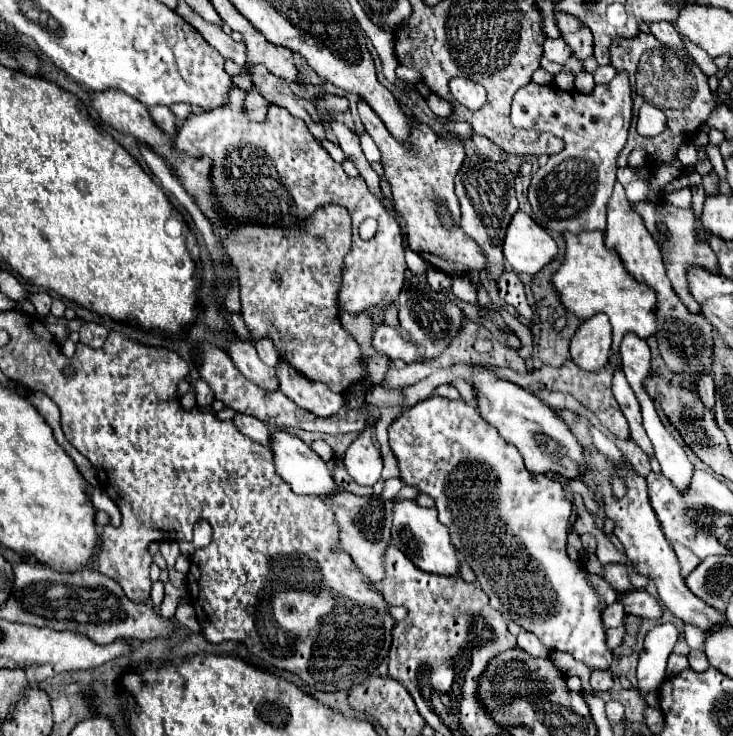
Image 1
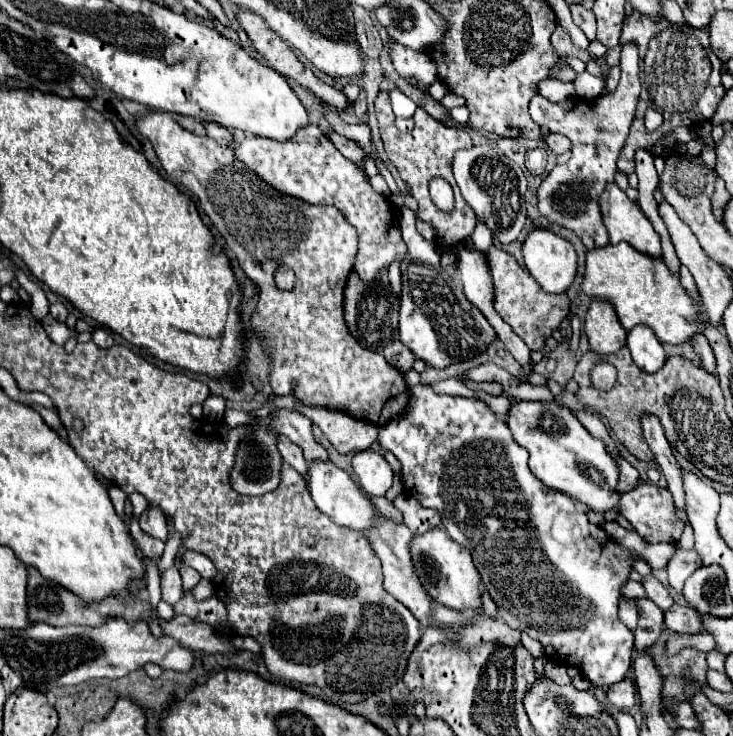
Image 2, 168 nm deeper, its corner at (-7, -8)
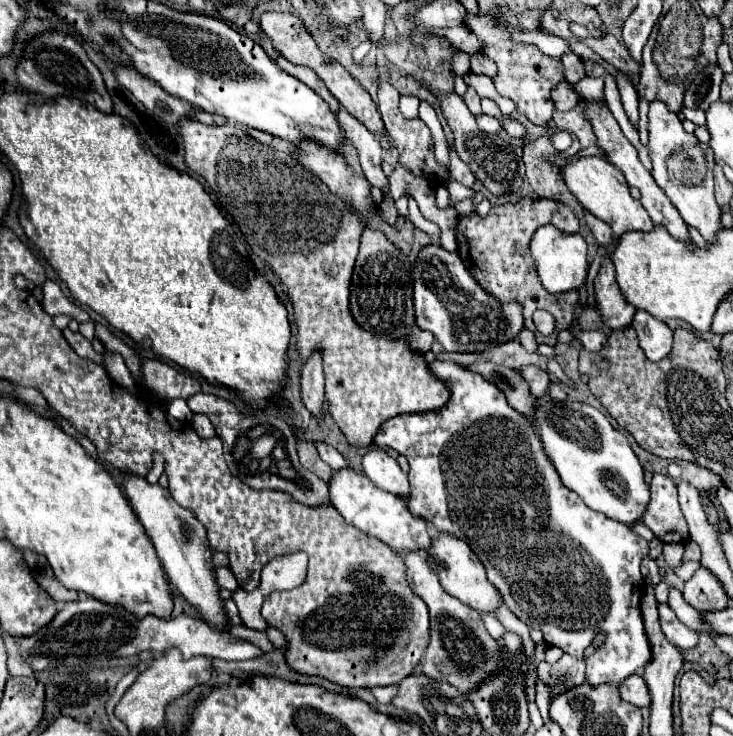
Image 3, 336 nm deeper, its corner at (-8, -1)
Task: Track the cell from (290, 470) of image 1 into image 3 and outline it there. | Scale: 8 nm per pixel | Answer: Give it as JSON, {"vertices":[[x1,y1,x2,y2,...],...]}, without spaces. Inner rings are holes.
{"vertices":[[350,467,338,469,332,473,328,481,328,489,330,489,330,503,334,505,334,509,346,519,346,523,354,525,362,533,384,541,394,551,412,551,412,549,430,547,432,537,428,533,428,525,422,519,416,519,406,509,404,499,380,491,364,473,356,473]]}

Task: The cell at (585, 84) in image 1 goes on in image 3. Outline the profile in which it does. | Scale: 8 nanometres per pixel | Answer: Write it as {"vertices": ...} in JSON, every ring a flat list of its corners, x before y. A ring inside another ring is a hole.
{"vertices":[[566,53,566,55,562,55,562,63,564,63,564,69,566,69,564,75,566,75,566,79,570,83,576,83,576,81,580,81,584,77,584,63,580,61,578,55]]}

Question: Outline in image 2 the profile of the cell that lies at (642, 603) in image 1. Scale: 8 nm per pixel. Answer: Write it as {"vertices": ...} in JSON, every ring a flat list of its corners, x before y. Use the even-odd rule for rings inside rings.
{"vertices":[[673,604,673,608,665,612,665,626,679,634,703,632,703,622,699,614,691,606,679,606,679,604]]}

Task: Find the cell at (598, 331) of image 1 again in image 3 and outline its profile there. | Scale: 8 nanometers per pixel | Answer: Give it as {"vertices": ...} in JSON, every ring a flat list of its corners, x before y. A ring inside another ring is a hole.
{"vertices":[[604,261,598,277,594,279,594,301,594,307,600,313,606,327,610,327,612,331,622,331,624,327,630,327,636,309,624,303,610,261]]}

